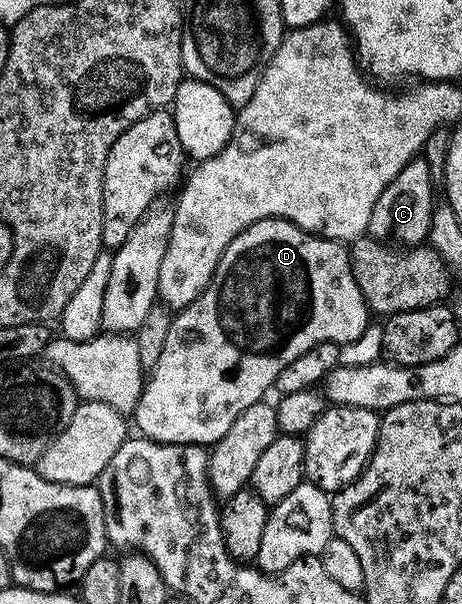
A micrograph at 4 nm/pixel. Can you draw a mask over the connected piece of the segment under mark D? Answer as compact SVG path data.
M261 219L248 229L244 229L234 238L224 249L220 261L214 270L214 278L209 285L202 290L200 297L192 301L189 305L181 308L173 316L171 327L168 329L168 337L164 340L164 349L160 357L156 360L155 367L145 376L142 384L140 399L134 409L132 423L139 427L141 434L147 439L157 443L189 443L191 445L213 445L228 433L232 421L248 409L248 405L256 405L263 402L265 393L269 387L273 388L278 381L280 369L292 365L296 357L308 353L321 343L351 343L364 333L364 329L371 326L372 312L368 304L364 301L364 293L360 293L360 285L356 283L356 277L352 273L350 264L350 249L345 242L336 239L324 239L321 235L312 235L305 231L303 227L298 227L295 223L289 223L287 219Z

